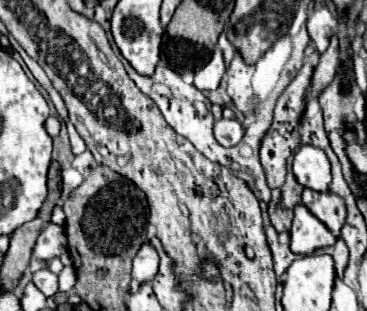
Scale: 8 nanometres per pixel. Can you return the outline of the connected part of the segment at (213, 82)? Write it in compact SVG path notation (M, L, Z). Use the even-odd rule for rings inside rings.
M216 48L212 52L212 58L210 62L200 70L196 72L194 76L194 86L198 90L216 90L220 86L220 80L224 78L226 74L226 64L224 64L224 56L222 56L222 50Z

